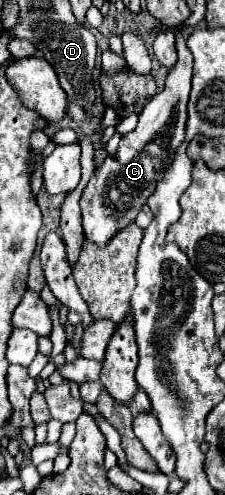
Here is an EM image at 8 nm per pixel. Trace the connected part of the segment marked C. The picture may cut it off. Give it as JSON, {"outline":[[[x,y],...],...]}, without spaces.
{"outline":[[[177,30],[177,54],[179,60],[171,68],[165,88],[151,98],[151,102],[139,114],[139,124],[133,132],[121,138],[119,150],[105,158],[89,180],[81,196],[81,212],[83,212],[83,232],[85,238],[95,244],[105,244],[119,228],[131,224],[139,212],[139,208],[147,202],[151,192],[155,190],[157,180],[163,178],[165,170],[175,158],[175,150],[185,142],[187,128],[187,102],[191,92],[191,64],[193,56],[185,44],[185,38]]]}

